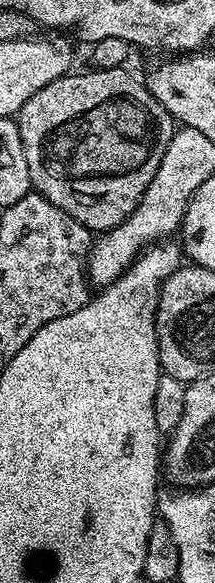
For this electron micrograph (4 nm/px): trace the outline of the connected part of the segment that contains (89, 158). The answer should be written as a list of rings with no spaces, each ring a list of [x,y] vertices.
[[[121,67],[103,71],[89,70],[83,75],[64,74],[56,81],[44,85],[44,89],[40,89],[38,93],[32,93],[32,97],[28,97],[28,101],[24,101],[24,105],[18,111],[16,122],[20,129],[20,141],[24,145],[24,158],[28,161],[31,188],[48,201],[52,201],[52,205],[56,205],[56,209],[64,209],[64,213],[68,213],[68,217],[76,217],[76,221],[84,224],[91,233],[101,233],[123,223],[132,213],[132,209],[136,209],[148,181],[152,181],[152,177],[156,177],[156,169],[160,169],[160,157],[164,157],[164,149],[168,149],[168,141],[172,141],[176,130],[176,120],[166,112],[164,105],[160,105],[160,101],[156,101],[156,97],[152,97],[145,82],[138,80],[137,83],[129,75],[129,70]]]

